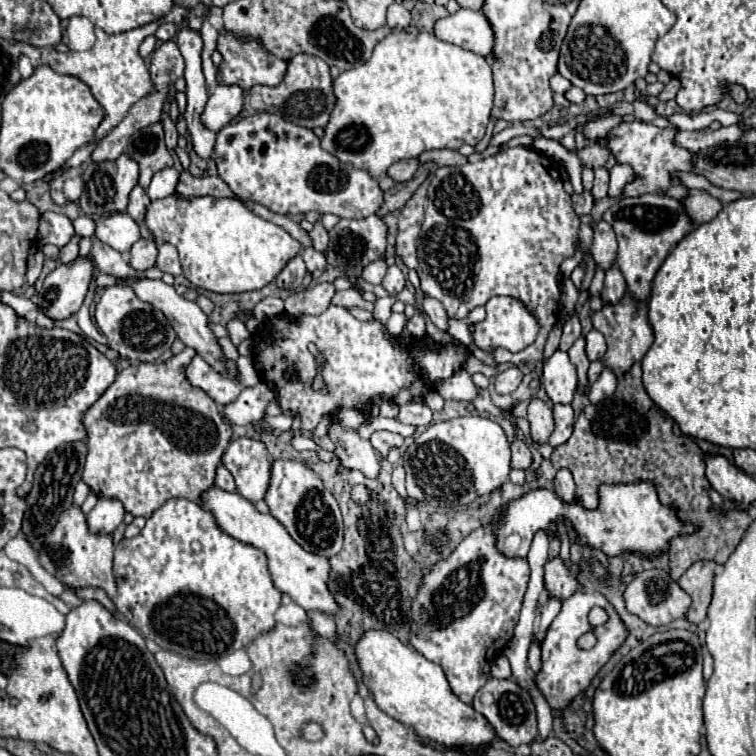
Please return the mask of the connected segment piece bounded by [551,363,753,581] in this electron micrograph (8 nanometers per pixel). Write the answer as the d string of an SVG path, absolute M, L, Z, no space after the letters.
M635 363L619 377L617 389L609 399L583 409L571 439L553 451L551 463L555 469L571 469L577 483L577 501L587 505L587 509L595 507L595 489L601 483L627 483L637 479L655 481L659 499L665 505L675 505L685 521L699 525L691 537L675 537L669 545L671 579L677 581L697 561L715 561L723 565L753 519L743 511L729 511L729 515L721 517L717 509L713 509L707 495L709 481L705 477L705 451L691 441L691 437L675 437L671 417L655 407L657 405L641 383L641 363Z

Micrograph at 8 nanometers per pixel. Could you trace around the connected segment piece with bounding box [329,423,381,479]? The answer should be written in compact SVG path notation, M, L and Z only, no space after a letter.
M333 423L329 429L331 441L337 445L335 453L341 465L347 469L357 469L369 479L377 479L381 473L381 461L367 439L361 439L355 429L343 429L343 425Z

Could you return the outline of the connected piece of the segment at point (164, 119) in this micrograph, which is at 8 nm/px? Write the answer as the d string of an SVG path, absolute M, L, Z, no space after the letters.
M163 113L161 115L161 125L163 125L163 129L165 129L165 143L167 143L167 147L169 149L175 149L175 145L177 145L177 127L175 127L175 121L169 117L169 113Z

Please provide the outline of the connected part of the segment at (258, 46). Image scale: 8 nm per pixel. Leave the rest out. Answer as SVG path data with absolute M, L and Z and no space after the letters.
M219 29L219 39L217 39L217 49L223 55L223 63L219 65L221 77L219 81L223 85L237 85L241 87L245 93L255 87L255 85L269 85L275 87L283 81L285 73L287 73L287 61L279 59L275 55L271 55L263 43L259 39L241 39L235 33L227 31L227 29Z

